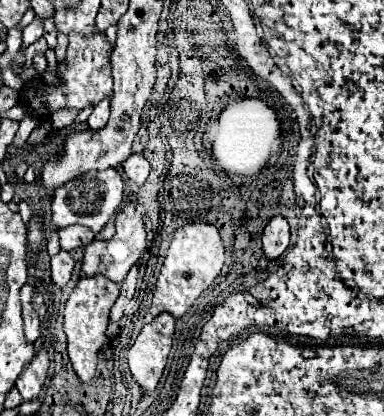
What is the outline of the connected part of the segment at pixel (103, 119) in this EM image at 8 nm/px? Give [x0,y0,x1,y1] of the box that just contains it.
[87,99,109,131]

